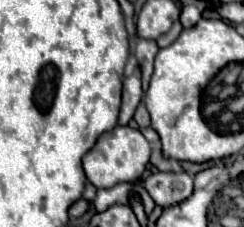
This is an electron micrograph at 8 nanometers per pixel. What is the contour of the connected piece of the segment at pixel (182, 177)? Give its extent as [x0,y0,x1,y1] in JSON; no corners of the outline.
[144,169,192,207]

